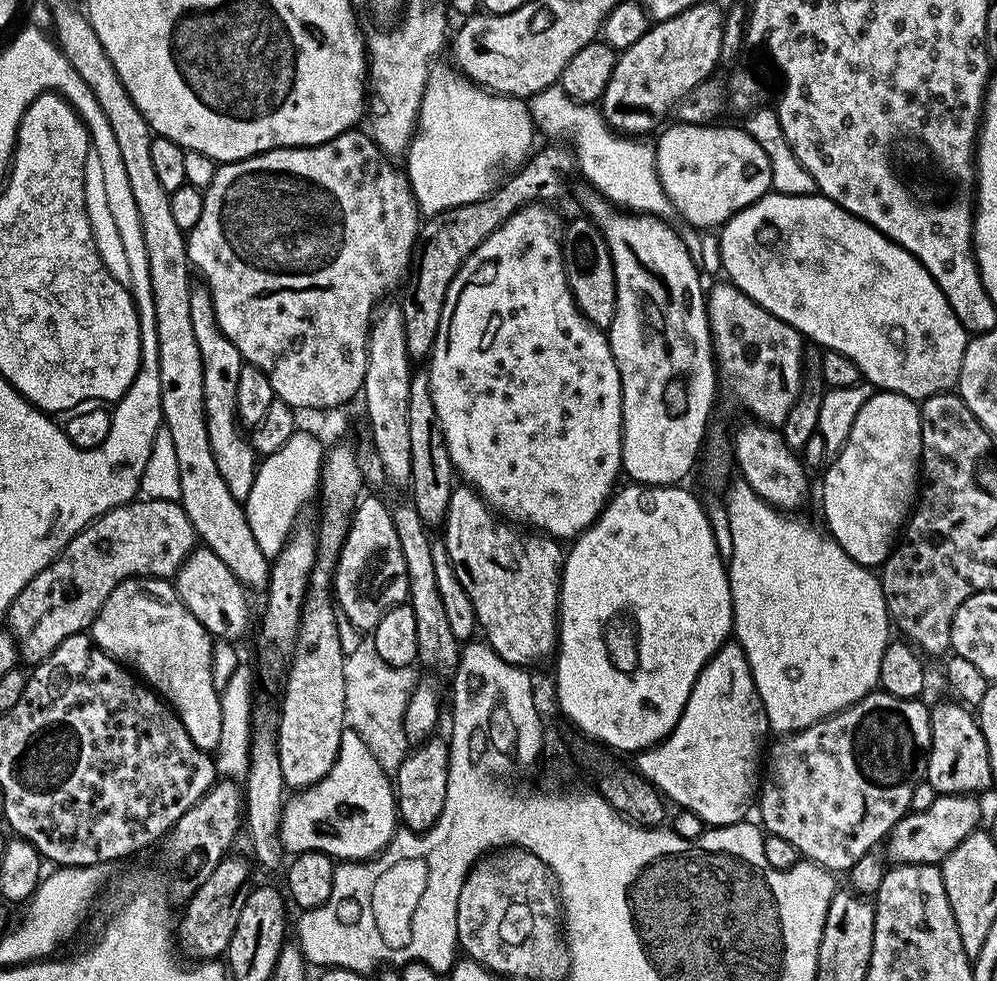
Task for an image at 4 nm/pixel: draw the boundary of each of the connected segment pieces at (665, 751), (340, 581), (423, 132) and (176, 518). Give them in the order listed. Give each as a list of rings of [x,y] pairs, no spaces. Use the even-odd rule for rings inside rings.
[[[735,642],[723,644],[698,674],[675,728],[659,744],[645,748],[635,757],[635,771],[648,780],[665,801],[672,803],[673,800],[677,809],[693,812],[705,825],[739,824],[758,796],[758,781],[762,776],[760,724],[762,728],[762,705],[744,652]]]
[[[365,495],[352,513],[352,526],[338,560],[334,585],[339,615],[365,634],[378,626],[387,611],[403,605],[408,599],[406,559],[394,528],[392,511],[376,497],[379,495],[370,495],[374,496]]]
[[[433,66],[428,72],[424,97],[420,103],[420,116],[416,119],[416,130],[406,153],[406,175],[417,209],[425,217],[431,218],[445,208],[478,202],[492,191],[497,183],[496,171],[503,164],[520,166],[529,159],[534,148],[532,134],[534,135],[534,125],[531,110],[521,97],[498,96],[458,74],[455,67]]]
[[[142,498],[129,501],[112,508],[64,547],[59,557],[50,566],[43,568],[27,586],[14,598],[6,617],[7,631],[16,639],[18,656],[28,666],[35,666],[63,642],[74,634],[87,631],[95,620],[106,598],[124,580],[135,578],[171,579],[181,567],[185,558],[198,542],[193,524],[186,518],[185,510],[179,501],[149,500]]]

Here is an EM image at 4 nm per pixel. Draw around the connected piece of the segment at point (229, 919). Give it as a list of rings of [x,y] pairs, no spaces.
[[[229,854],[219,860],[211,869],[212,872],[201,879],[196,891],[187,897],[184,917],[178,928],[178,944],[188,958],[199,958],[204,962],[212,962],[227,953],[231,939],[238,926],[238,916],[242,906],[248,899],[250,883],[248,884],[248,864],[239,860],[236,854]]]

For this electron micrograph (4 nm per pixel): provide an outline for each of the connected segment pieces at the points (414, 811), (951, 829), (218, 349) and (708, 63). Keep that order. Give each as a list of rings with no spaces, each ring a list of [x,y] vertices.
[[[433,734],[421,744],[415,745],[394,773],[398,820],[411,832],[427,833],[438,822],[442,814],[442,806],[446,806],[448,746],[449,741],[445,737],[443,740],[440,734]]]
[[[975,795],[941,796],[922,812],[909,811],[886,837],[886,856],[893,865],[898,864],[943,864],[944,859],[972,832],[981,827],[980,804]]]
[[[195,287],[190,296],[190,318],[193,323],[194,338],[202,353],[202,378],[204,379],[204,411],[208,413],[208,437],[218,470],[230,486],[230,494],[238,501],[245,501],[254,486],[258,457],[251,443],[239,432],[236,417],[236,383],[242,367],[240,352],[220,333],[216,312],[213,310],[211,293],[205,287]]]
[[[697,2],[693,8],[686,9],[674,18],[653,23],[648,32],[638,38],[638,42],[623,49],[617,55],[612,77],[600,100],[600,109],[606,120],[612,124],[624,122],[623,131],[629,135],[647,135],[646,132],[656,122],[668,116],[696,86],[713,75],[716,63],[721,63],[725,13],[725,9],[720,9],[716,4]]]

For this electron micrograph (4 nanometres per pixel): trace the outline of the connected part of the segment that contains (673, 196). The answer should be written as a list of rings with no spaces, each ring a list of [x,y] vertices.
[[[707,123],[670,124],[669,128],[654,140],[656,170],[666,198],[672,204],[675,215],[680,215],[685,220],[685,225],[696,230],[719,229],[733,214],[768,195],[772,188],[770,158],[766,158],[766,150],[762,150],[762,146],[758,146],[758,142],[754,142],[754,138],[750,138],[750,134],[743,127],[712,128],[714,126]]]

